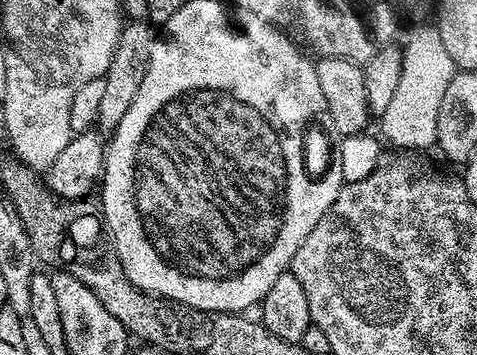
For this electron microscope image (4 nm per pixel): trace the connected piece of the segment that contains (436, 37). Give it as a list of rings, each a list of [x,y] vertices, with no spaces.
[[[430,23],[413,29],[402,49],[401,78],[385,114],[377,118],[378,135],[395,148],[434,149],[437,145],[437,114],[441,110],[445,89],[449,87],[449,82],[453,82],[457,69],[441,43],[441,34]]]

